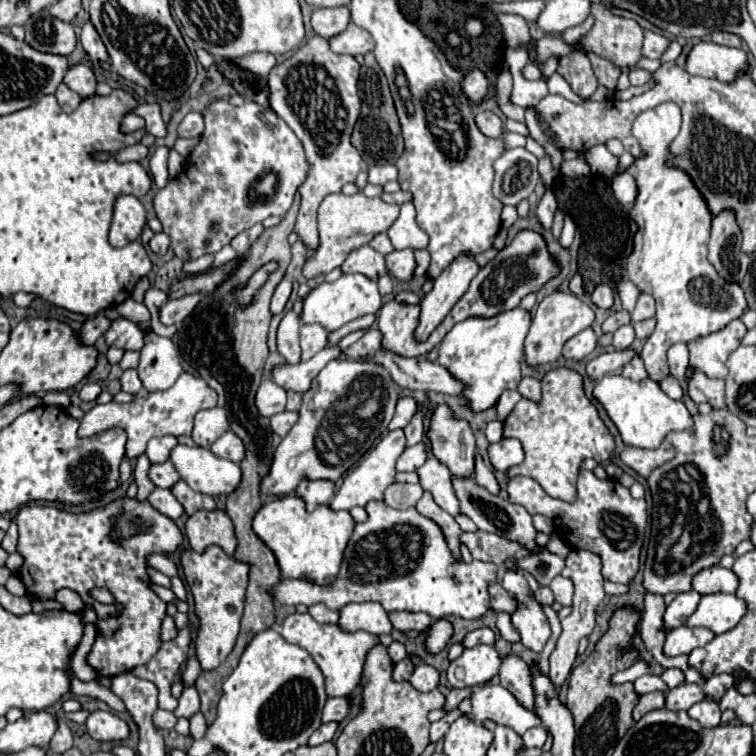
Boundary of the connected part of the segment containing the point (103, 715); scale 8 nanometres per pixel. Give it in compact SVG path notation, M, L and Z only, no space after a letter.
M94 710L86 718L86 728L88 734L94 740L108 740L108 742L118 742L128 736L128 726L124 720L114 716L112 712L104 710Z

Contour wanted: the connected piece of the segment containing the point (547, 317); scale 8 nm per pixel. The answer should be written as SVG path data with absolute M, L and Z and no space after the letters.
M552 292L550 296L546 296L532 318L532 326L530 332L526 336L526 344L524 344L524 360L528 366L538 366L538 364L550 364L556 362L562 354L562 346L566 344L566 340L570 340L574 334L582 332L584 328L592 326L594 322L594 310L584 304L576 294L566 294L566 292Z

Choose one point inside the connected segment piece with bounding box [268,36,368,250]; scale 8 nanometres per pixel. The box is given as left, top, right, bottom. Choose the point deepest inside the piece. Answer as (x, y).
(315, 91)

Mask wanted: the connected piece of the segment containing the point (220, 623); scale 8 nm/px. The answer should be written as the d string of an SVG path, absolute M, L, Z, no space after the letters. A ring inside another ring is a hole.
M210 546L202 554L198 554L194 550L186 550L186 552L182 552L180 560L182 560L186 582L194 596L196 614L200 618L200 630L198 630L198 640L196 640L196 658L198 658L202 670L214 670L214 668L218 668L218 664L222 664L222 660L226 660L226 656L234 648L240 618L242 618L242 608L244 608L244 592L246 592L246 584L248 584L250 566L226 556L222 552L222 548L218 548L218 546Z

